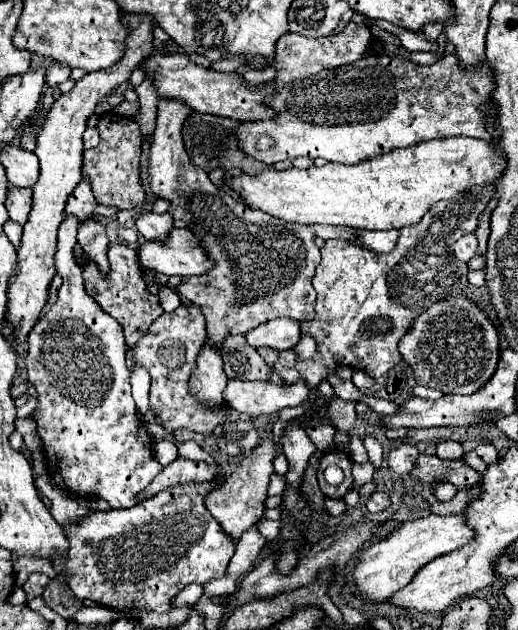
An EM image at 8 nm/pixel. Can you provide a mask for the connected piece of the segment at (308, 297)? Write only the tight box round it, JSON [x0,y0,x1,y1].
[148,100,352,408]

